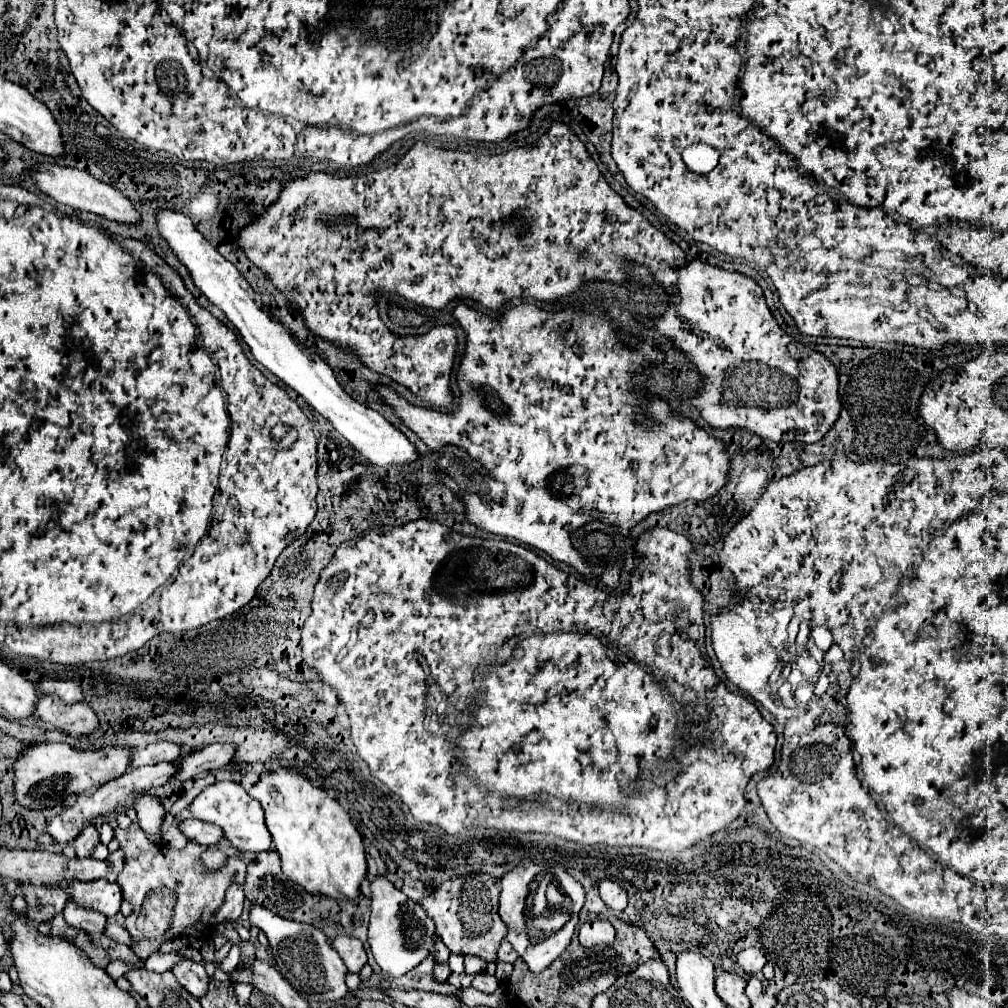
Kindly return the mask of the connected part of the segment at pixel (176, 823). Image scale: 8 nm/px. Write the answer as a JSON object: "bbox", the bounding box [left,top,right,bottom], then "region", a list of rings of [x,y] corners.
{"bbox":[160,810,190,848],"region":[[[182,810],[182,812],[176,814],[176,816],[170,816],[168,828],[164,828],[164,834],[160,836],[160,840],[162,840],[166,846],[172,846],[172,848],[184,848],[184,846],[188,844],[188,838],[182,834],[180,822],[182,822],[182,820],[188,820],[188,818],[190,818],[190,812],[188,812],[188,810]]]}

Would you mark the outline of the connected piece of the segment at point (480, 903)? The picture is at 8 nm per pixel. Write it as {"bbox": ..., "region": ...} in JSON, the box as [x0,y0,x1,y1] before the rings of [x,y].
{"bbox":[418,874,508,962],"region":[[[466,874],[434,886],[422,896],[422,900],[418,900],[418,904],[434,920],[436,934],[440,934],[450,952],[474,954],[482,960],[496,962],[496,948],[508,932],[498,914],[498,896],[500,888],[496,878],[490,874]]]}

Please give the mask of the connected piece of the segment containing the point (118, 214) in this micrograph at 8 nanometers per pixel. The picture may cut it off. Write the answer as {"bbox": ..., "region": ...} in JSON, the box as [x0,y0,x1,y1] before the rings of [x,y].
{"bbox":[34,164,142,224],"region":[[[40,164],[34,172],[34,182],[38,184],[38,188],[44,194],[48,194],[56,202],[68,204],[72,208],[98,214],[98,216],[114,220],[118,224],[140,224],[142,222],[140,212],[132,206],[128,196],[124,196],[118,188],[112,188],[110,184],[102,184],[94,176],[90,176],[88,172],[82,172],[78,168],[66,168],[66,166],[58,166],[58,164]]]}

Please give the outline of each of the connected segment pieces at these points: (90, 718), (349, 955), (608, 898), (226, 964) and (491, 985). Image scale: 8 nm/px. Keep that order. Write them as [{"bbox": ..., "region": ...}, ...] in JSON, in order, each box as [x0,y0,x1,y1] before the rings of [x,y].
[{"bbox":[36,692,98,734],"region":[[[40,692],[36,702],[36,714],[54,728],[66,734],[92,734],[98,730],[98,718],[94,710],[84,702],[64,704],[58,696]]]},{"bbox":[332,936,368,972],"region":[[[336,936],[332,940],[332,944],[338,950],[338,954],[342,956],[348,972],[360,972],[360,968],[368,962],[364,946],[358,938],[354,938],[354,936]]]},{"bbox":[600,880,626,912],"region":[[[602,880],[600,882],[600,898],[606,902],[608,908],[622,912],[626,908],[626,890],[622,886],[618,886],[612,880]]]},{"bbox":[220,944,240,972],"region":[[[232,944],[230,952],[228,952],[228,956],[224,958],[224,962],[220,964],[220,968],[222,968],[224,972],[230,972],[230,968],[236,968],[238,964],[240,964],[240,946],[238,946],[238,944]]]},{"bbox":[472,972,498,994],"region":[[[480,972],[480,974],[474,976],[472,986],[474,986],[476,990],[480,990],[480,992],[492,994],[492,992],[498,988],[498,980],[496,980],[496,976],[492,976],[492,974],[488,974],[488,972]]]}]

